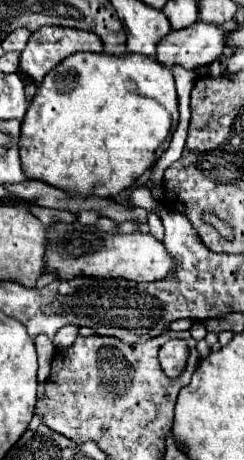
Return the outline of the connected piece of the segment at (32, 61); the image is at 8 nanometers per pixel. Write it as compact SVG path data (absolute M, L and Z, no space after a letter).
M42 27L30 35L28 45L20 55L20 69L40 85L44 75L54 65L78 51L100 53L100 37L94 33L86 33L82 29Z

